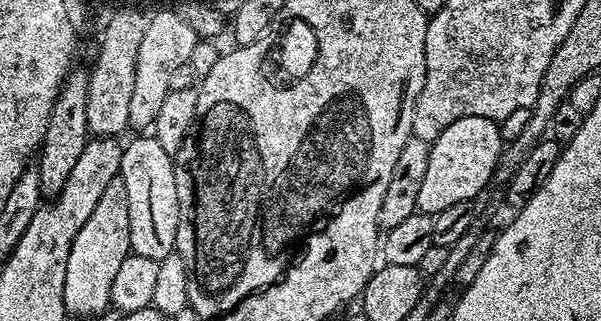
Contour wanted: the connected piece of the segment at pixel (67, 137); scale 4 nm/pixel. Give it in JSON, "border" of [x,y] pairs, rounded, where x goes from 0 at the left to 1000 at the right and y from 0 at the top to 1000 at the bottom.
{"border":[[[125,215],[113,234],[103,277],[98,280],[95,315],[85,343],[82,389],[75,402],[75,427],[65,449],[62,474],[67,601],[72,614],[97,614],[103,601],[108,589],[108,564],[115,564],[115,539],[121,539],[121,514],[128,514],[135,477],[141,477],[141,452],[148,430],[145,330],[148,327],[150,252],[150,231],[143,218]]]}

